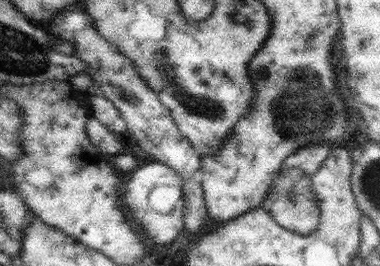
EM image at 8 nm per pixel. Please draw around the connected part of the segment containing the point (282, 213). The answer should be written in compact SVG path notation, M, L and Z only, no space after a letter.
M281 166L260 208L265 210L279 226L300 235L308 235L317 230L321 218L319 202L315 196L312 192L311 176L308 176L303 169Z

